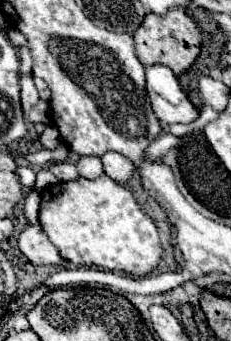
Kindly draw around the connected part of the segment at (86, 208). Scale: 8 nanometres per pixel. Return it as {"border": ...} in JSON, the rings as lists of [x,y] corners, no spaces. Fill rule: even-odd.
{"border":[[[101,175],[101,179],[95,179],[95,181],[75,179],[75,181],[67,181],[41,191],[39,223],[43,231],[47,233],[47,237],[51,239],[51,243],[59,249],[61,257],[75,265],[97,265],[103,271],[145,277],[157,269],[161,253],[163,253],[159,233],[151,217],[141,211],[141,207],[137,205],[135,197],[131,195],[127,187],[115,183],[107,175]]]}

